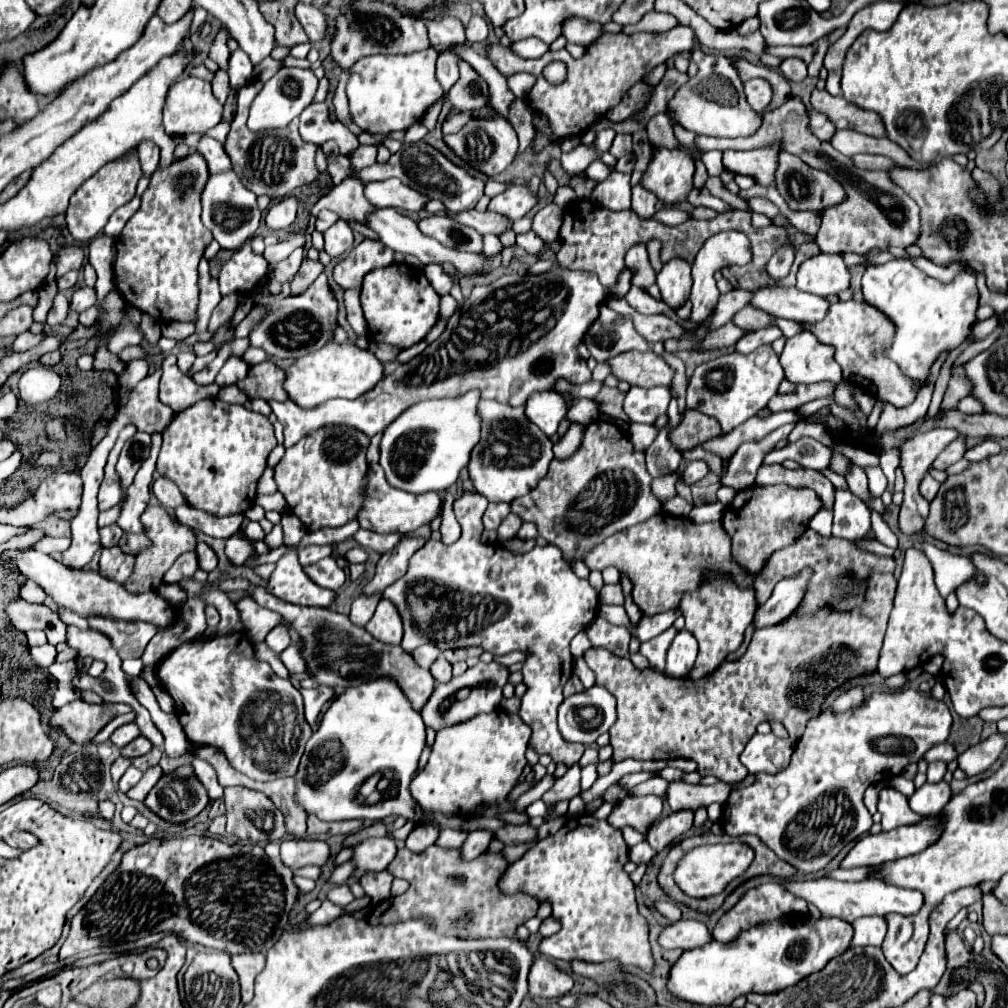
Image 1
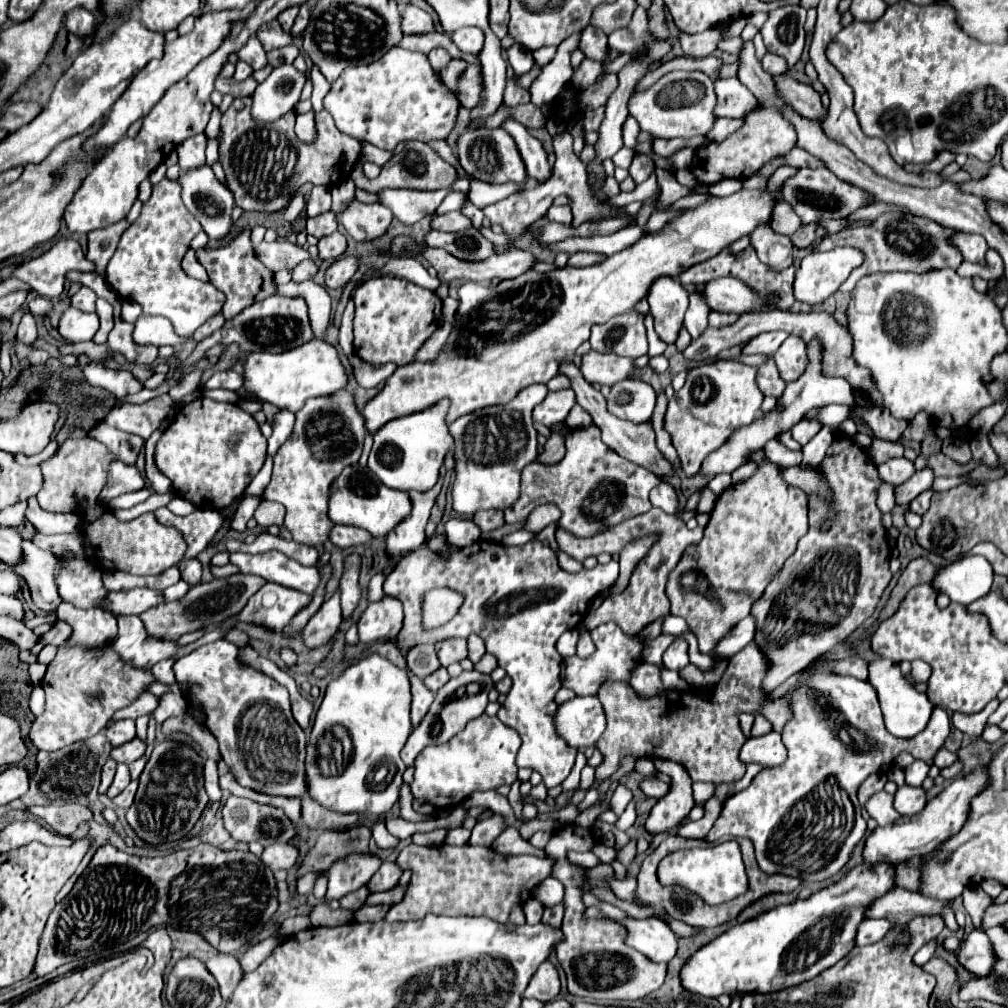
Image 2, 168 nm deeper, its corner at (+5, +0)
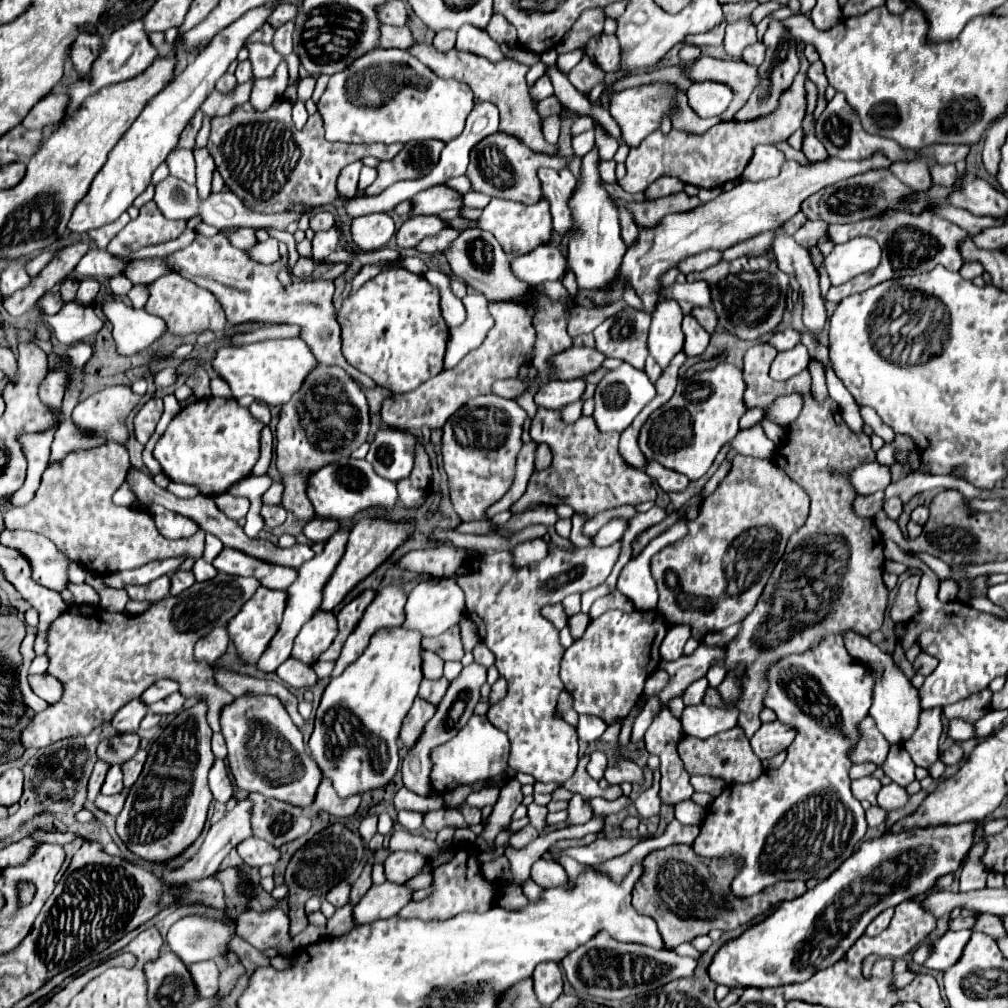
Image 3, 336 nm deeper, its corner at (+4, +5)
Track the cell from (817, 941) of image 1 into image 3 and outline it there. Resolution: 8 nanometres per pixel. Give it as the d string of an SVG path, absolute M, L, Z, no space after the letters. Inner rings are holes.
M964 822L964 824L956 824L956 826L936 826L936 828L916 828L916 830L908 830L908 832L902 832L902 834L882 834L880 838L874 838L874 840L866 840L862 846L860 846L860 850L858 852L854 852L846 862L842 862L842 866L838 868L838 870L834 870L834 874L830 876L830 878L826 878L826 880L822 880L822 882L818 882L816 884L816 888L814 890L808 890L806 894L802 894L802 896L798 896L798 898L794 898L794 900L788 900L788 902L782 902L778 908L776 908L776 912L774 914L770 914L766 920L762 920L762 922L758 922L758 924L754 924L754 926L750 926L746 932L742 932L738 938L732 938L732 940L728 940L728 942L724 942L722 946L720 946L720 950L714 954L714 958L712 958L712 962L710 962L710 966L708 966L708 974L710 974L710 980L712 982L716 982L716 984L724 984L724 986L728 986L728 988L734 988L734 986L742 986L742 988L746 988L746 986L758 986L758 988L768 988L768 986L784 986L784 984L794 984L794 982L802 982L802 980L808 980L810 976L814 976L820 968L828 968L828 966L832 966L834 962L838 962L844 954L846 954L846 950L850 950L850 946L864 934L864 930L866 930L866 926L882 912L882 910L886 910L886 908L894 908L894 906L898 906L900 902L904 902L904 900L908 900L908 898L916 898L916 896L920 896L920 894L924 894L924 892L928 892L928 890L932 890L932 886L936 884L936 878L940 878L940 876L944 876L944 874L950 874L950 872L954 872L956 868L958 868L958 864L962 862L962 858L966 856L966 852L970 850L970 846L972 846L972 836L974 836L974 830L976 830L976 824L972 824L972 822ZM850 884L852 884L852 914L850 914L850 910L844 910L840 904L838 904L838 898L840 898L840 894L844 892L844 890L848 890L850 888ZM830 906L834 906L836 908L836 924L824 924L822 922L822 918L824 918L824 914L826 914L826 910L830 908ZM842 914L850 914L850 928L840 928L840 922L842 922Z

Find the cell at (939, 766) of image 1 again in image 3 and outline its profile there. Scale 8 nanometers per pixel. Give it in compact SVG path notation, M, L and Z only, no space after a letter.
M894 744L890 748L890 754L884 762L884 772L886 776L892 778L892 782L900 784L900 786L908 786L910 782L914 782L914 770L916 770L916 764L914 760L910 758L910 754L900 746L900 744Z

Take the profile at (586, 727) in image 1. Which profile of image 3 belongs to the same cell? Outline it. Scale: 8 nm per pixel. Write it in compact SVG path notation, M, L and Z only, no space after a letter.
M592 714L578 716L576 732L578 732L580 740L584 740L584 742L596 742L602 736L604 730L606 730L606 722L602 722L602 718L592 716Z

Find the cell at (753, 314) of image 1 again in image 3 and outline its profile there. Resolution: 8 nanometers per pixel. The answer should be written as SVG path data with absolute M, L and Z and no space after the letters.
M694 308L690 314L704 326L706 332L710 332L710 334L716 332L718 314L714 314L714 308Z

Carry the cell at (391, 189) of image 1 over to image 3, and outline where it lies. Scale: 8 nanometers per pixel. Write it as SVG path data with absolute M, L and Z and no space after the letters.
M446 184L420 190L412 198L412 214L440 214L444 210L460 208L460 206L462 206L460 192L448 188Z

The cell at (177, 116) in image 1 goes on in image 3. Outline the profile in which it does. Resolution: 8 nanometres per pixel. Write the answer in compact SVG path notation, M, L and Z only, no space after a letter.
M274 4L248 10L232 26L216 34L210 46L202 54L198 54L178 78L174 78L158 96L154 96L146 104L146 108L130 126L130 130L118 140L118 144L110 152L110 162L102 166L102 170L98 172L98 178L94 178L94 186L90 186L88 194L74 206L74 214L68 222L68 228L72 232L84 234L92 228L110 224L118 220L120 214L124 214L132 206L136 196L142 194L146 186L150 184L152 172L166 160L170 150L174 150L174 146L178 144L186 122L190 122L190 118L194 118L194 114L202 108L204 100L214 90L216 80L226 74L228 66L236 60L246 38L268 20L272 10L274 10Z

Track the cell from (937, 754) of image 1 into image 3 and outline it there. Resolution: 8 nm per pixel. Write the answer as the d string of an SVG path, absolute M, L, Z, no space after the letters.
M954 744L952 748L948 748L948 750L944 750L944 752L940 754L940 760L942 760L946 766L958 764L962 758L964 758L964 752L962 752L962 748L960 748L958 744Z

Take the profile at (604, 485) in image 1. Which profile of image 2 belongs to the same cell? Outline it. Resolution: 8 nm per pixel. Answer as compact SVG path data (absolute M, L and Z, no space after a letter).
M563 423L551 425L553 433L565 437L565 459L559 465L539 465L531 463L521 473L521 495L519 499L505 509L505 523L517 523L529 517L529 509L535 509L545 503L553 503L561 509L559 525L577 525L577 515L585 517L585 525L611 527L629 517L641 515L651 509L649 491L659 485L653 473L643 467L635 467L627 459L621 459L615 451L609 451L601 443L601 431L595 425L581 429L565 429Z

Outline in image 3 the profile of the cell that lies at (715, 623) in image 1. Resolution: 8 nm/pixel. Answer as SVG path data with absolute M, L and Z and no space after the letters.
M736 454L732 470L702 502L700 514L690 522L688 534L652 558L650 568L660 594L658 612L662 612L666 622L688 624L698 642L702 642L702 634L708 634L710 630L724 630L726 626L742 622L756 606L756 600L762 594L776 562L784 554L790 534L794 534L794 530L806 522L808 502L806 492L794 480L790 480L780 466L774 466L772 458L750 458Z

